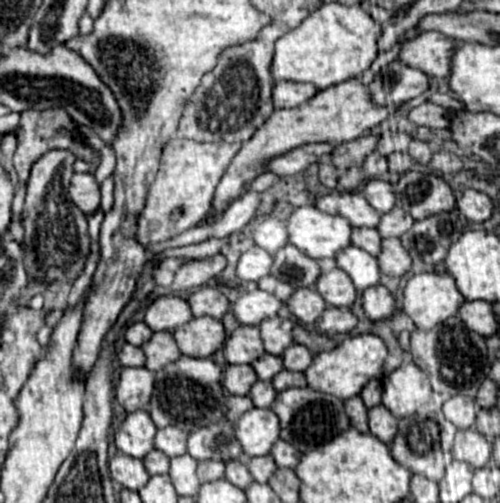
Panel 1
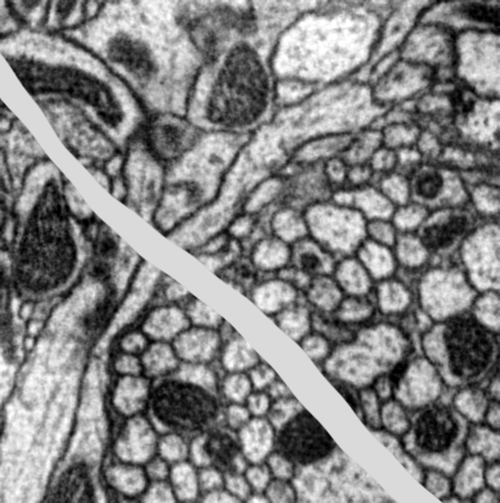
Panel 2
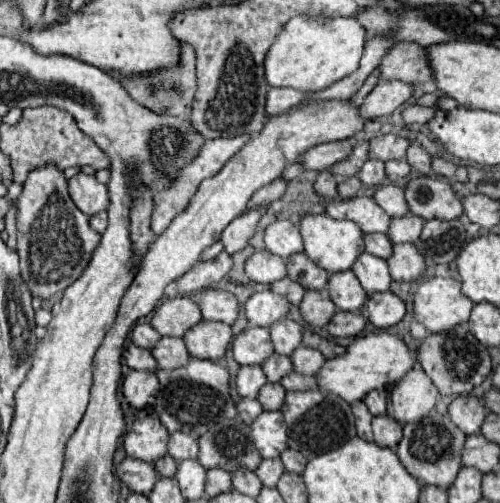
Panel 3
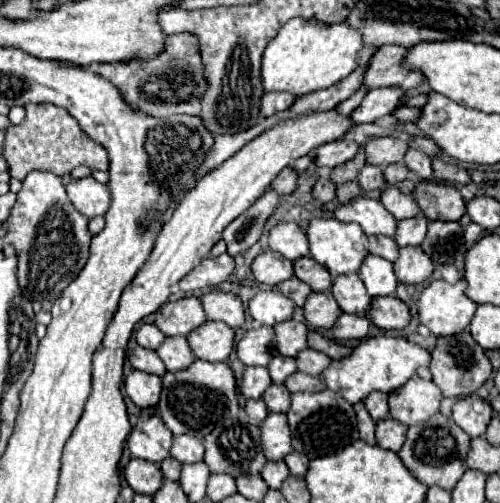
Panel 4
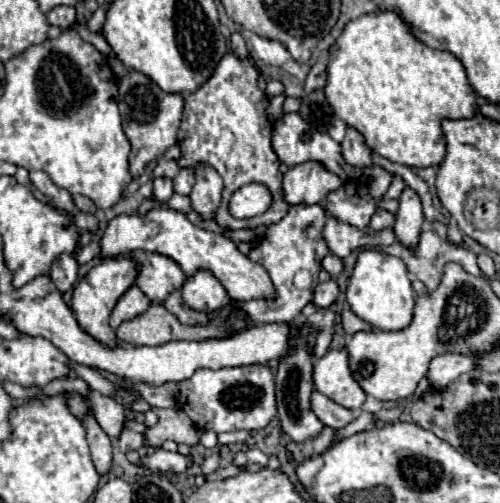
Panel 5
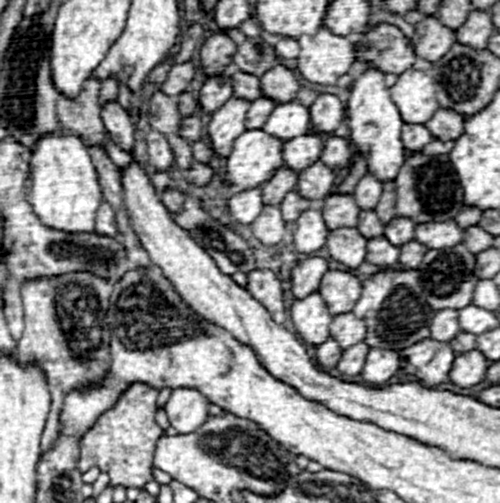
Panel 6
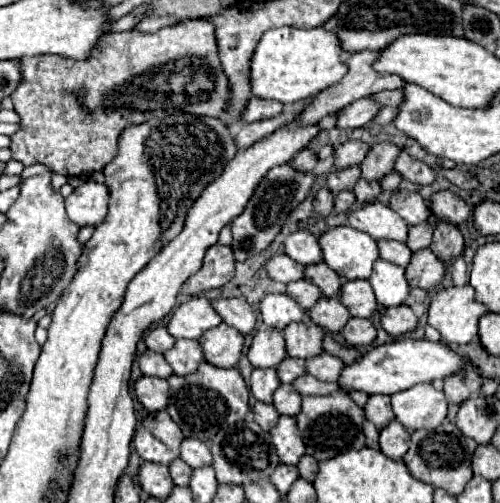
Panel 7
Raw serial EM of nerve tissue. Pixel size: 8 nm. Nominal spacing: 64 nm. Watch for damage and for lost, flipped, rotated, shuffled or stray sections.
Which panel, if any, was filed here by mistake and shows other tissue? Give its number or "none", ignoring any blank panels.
5

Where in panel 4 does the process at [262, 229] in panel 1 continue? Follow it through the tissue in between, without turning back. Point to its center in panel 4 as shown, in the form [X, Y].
[288, 240]

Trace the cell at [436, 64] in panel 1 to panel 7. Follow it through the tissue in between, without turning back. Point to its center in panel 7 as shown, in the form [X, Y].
[362, 81]

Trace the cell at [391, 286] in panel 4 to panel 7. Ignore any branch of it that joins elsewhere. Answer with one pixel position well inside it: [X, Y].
[388, 282]

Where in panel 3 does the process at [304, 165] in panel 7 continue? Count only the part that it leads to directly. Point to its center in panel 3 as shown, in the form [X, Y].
[268, 194]

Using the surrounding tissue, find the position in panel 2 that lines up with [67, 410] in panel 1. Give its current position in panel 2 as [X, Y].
[57, 420]

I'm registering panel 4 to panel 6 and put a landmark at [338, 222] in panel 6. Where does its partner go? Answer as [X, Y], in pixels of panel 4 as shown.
[286, 337]

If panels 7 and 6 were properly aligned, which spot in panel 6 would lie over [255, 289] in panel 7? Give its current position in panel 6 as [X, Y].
[288, 249]

